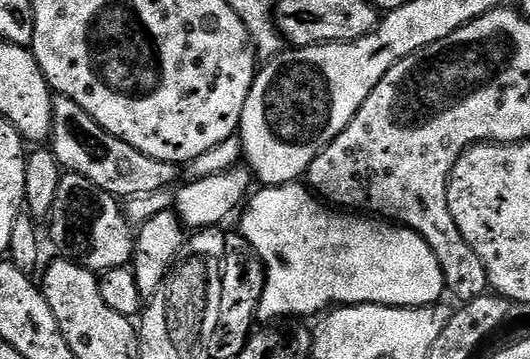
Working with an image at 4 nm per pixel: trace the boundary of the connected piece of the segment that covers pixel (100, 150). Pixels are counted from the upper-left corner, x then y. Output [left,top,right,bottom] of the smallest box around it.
[51,95,179,199]

